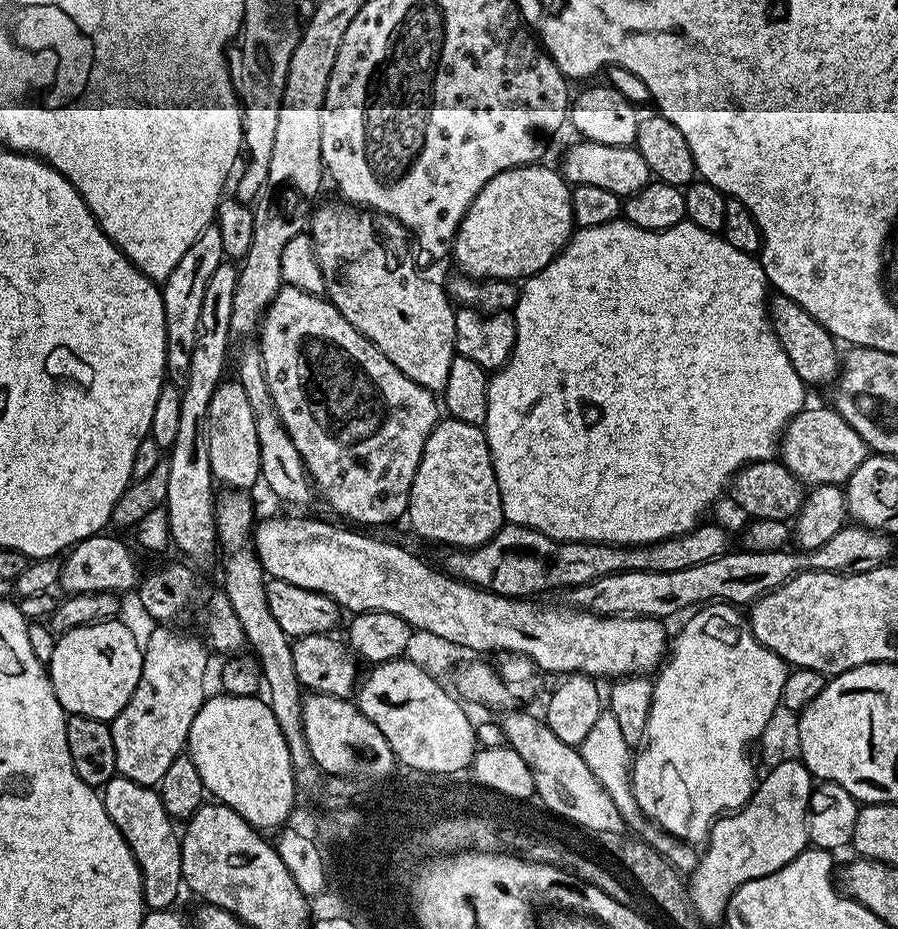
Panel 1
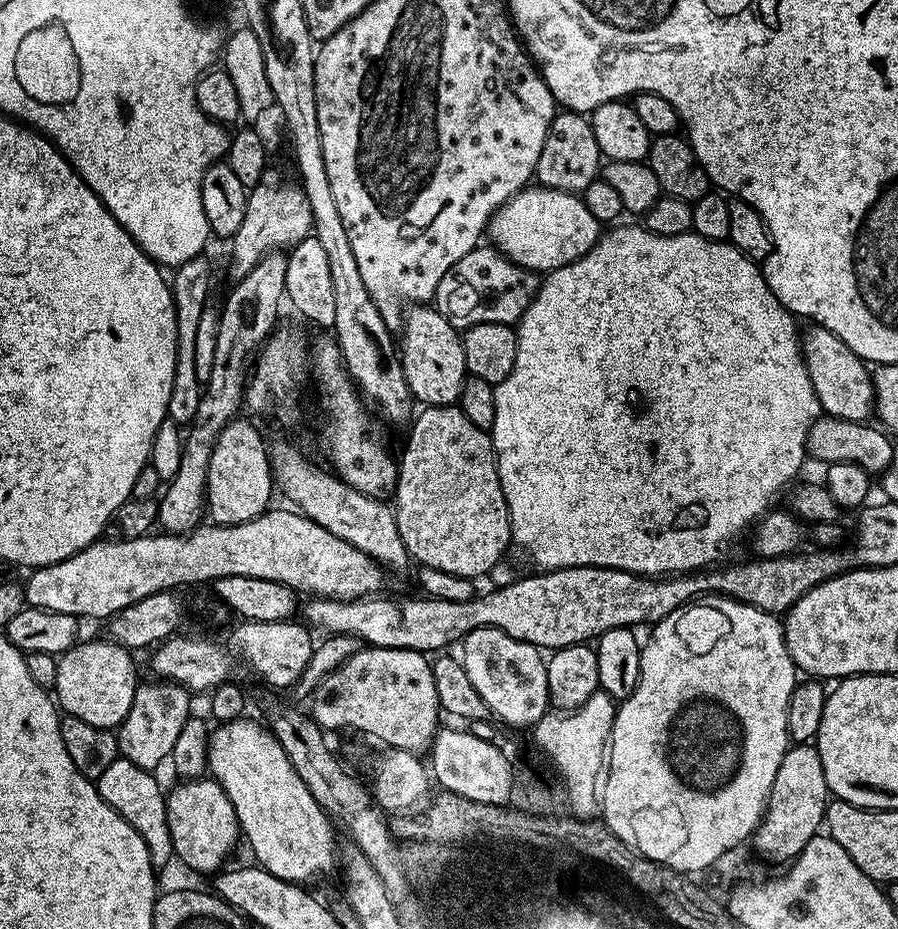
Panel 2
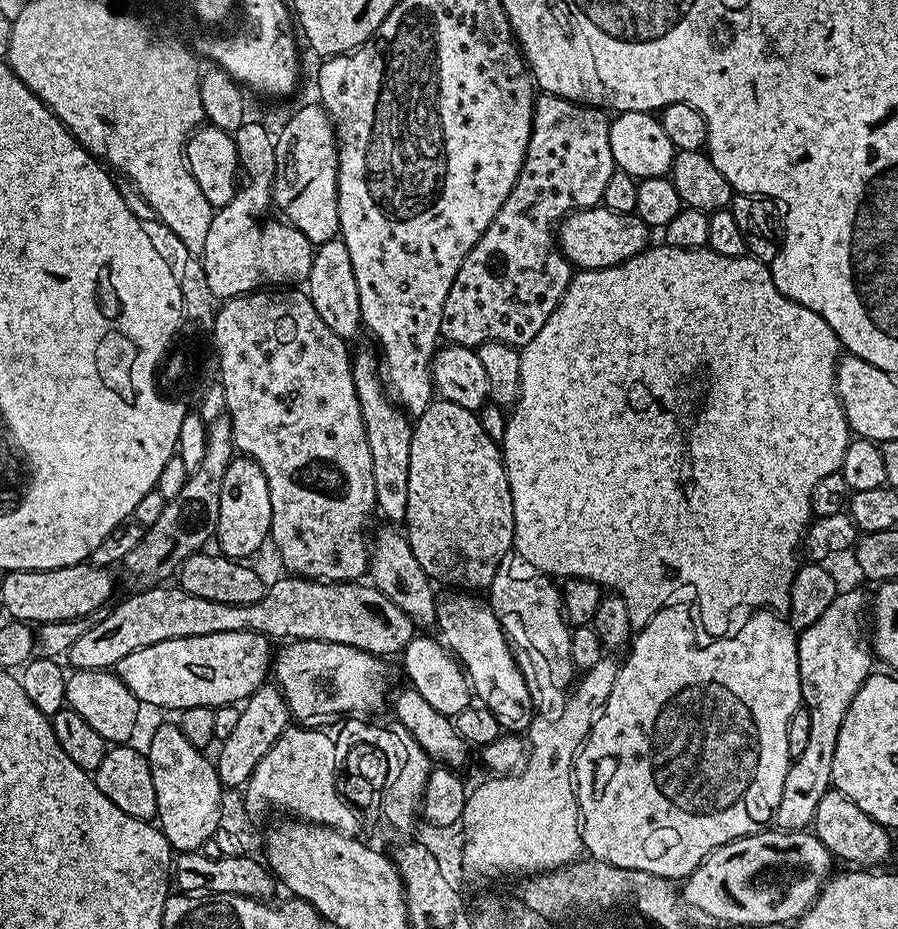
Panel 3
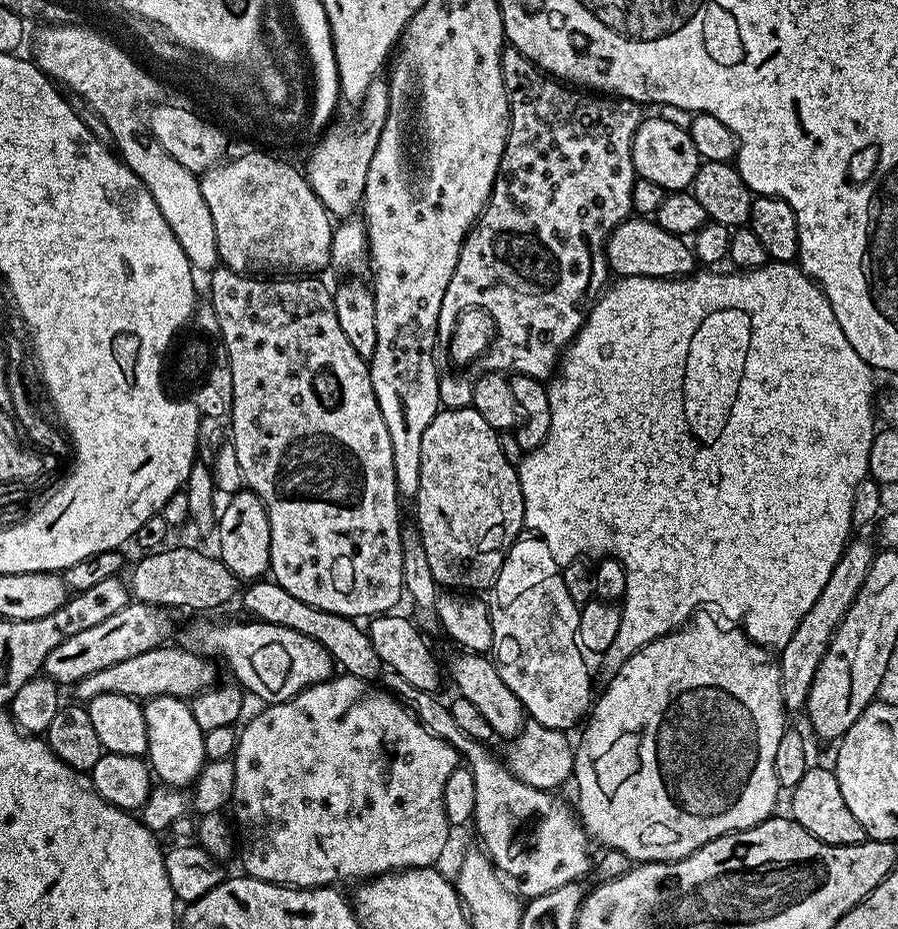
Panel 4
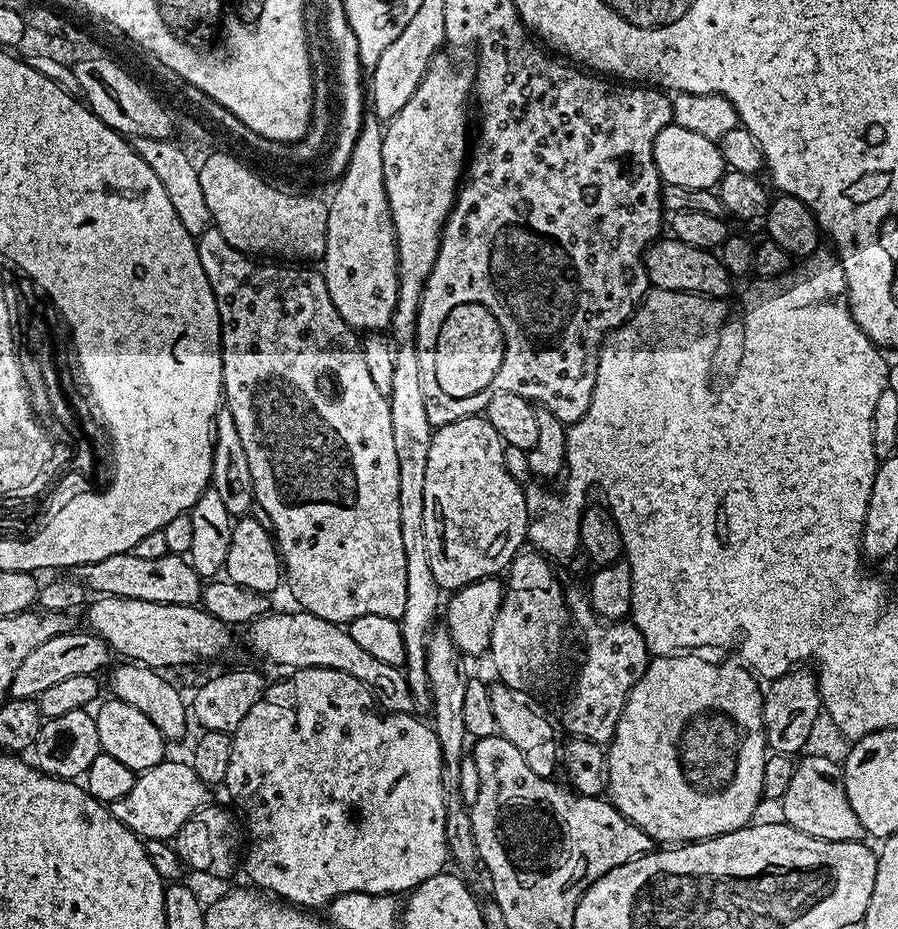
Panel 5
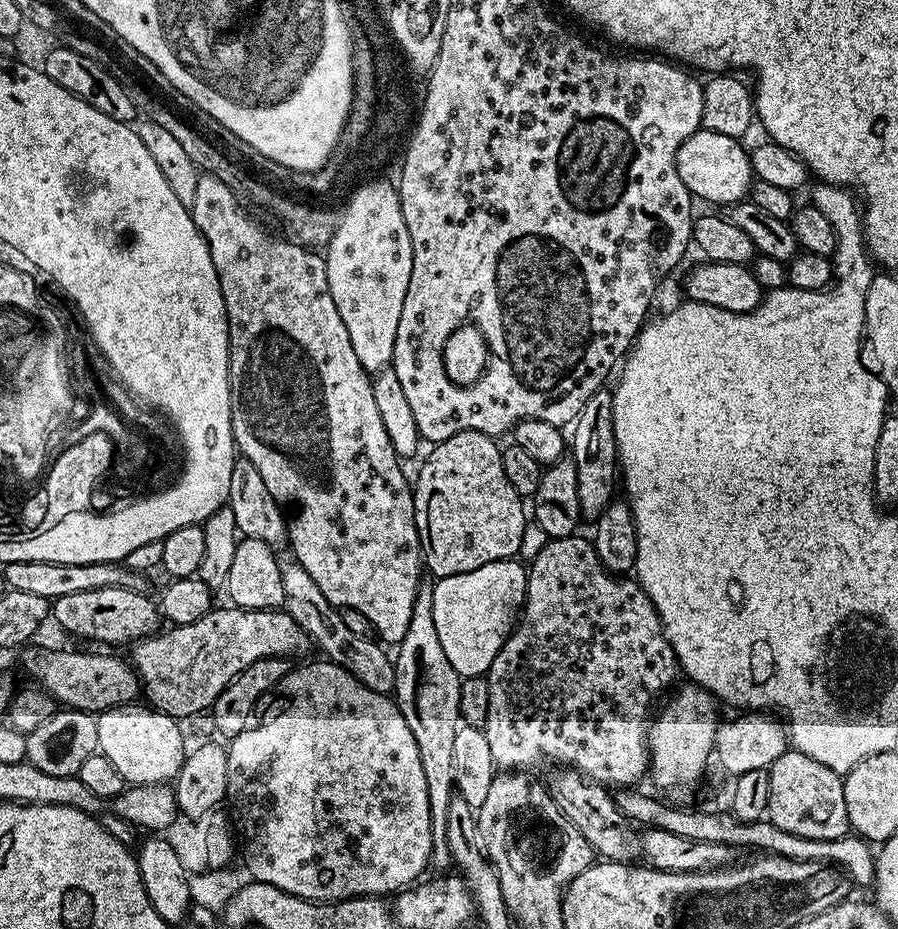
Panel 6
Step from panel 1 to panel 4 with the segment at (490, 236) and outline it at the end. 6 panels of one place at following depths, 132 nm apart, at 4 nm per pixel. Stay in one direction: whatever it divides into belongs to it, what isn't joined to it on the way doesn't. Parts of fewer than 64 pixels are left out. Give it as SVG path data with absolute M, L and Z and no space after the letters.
M629 218L614 229L606 245L608 267L617 277L657 276L663 280L691 276L697 271L698 261L689 241L683 236L662 230L655 219Z

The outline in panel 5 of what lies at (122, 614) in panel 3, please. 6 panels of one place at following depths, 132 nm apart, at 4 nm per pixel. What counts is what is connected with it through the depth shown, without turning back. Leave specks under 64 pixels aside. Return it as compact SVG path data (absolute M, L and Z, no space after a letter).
M73 630L61 636L50 638L50 642L42 642L42 646L38 646L38 650L33 650L22 662L18 674L14 674L10 693L11 699L31 700L39 698L42 690L54 686L54 682L62 682L62 678L74 678L78 674L96 676L99 673L99 668L106 667L105 669L107 669L109 667L108 656L110 657L107 642L91 630L80 631Z

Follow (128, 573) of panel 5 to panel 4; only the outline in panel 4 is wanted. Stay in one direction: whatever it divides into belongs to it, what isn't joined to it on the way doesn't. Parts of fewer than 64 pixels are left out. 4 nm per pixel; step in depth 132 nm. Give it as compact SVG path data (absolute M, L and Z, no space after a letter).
M167 548L141 555L144 557L133 566L132 577L127 577L131 595L139 603L159 604L169 610L193 608L204 612L207 608L220 608L230 603L235 596L237 599L241 581L225 566L223 559L207 556L196 548Z

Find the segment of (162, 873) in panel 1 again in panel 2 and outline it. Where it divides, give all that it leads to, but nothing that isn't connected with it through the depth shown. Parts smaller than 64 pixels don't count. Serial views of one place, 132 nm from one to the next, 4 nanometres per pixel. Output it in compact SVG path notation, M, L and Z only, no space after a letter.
M117 758L110 766L95 777L96 791L118 815L125 820L146 842L146 850L150 854L153 865L160 866L173 859L172 839L168 829L168 805L165 793L160 793L160 784L153 773L146 768L140 768L134 762Z

